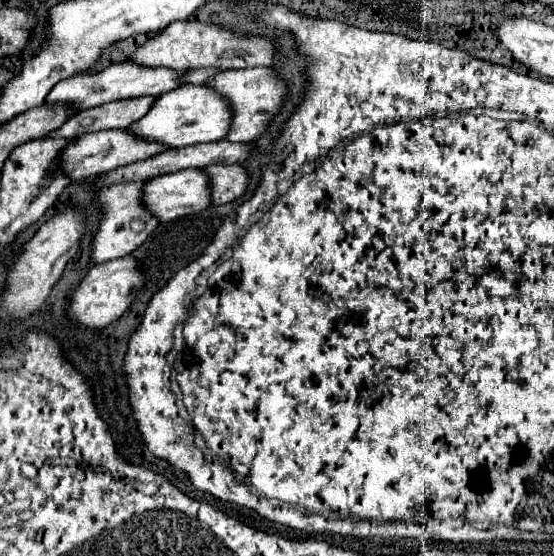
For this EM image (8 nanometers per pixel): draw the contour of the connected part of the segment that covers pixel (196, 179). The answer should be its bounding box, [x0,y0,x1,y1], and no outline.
[142,169,210,223]

